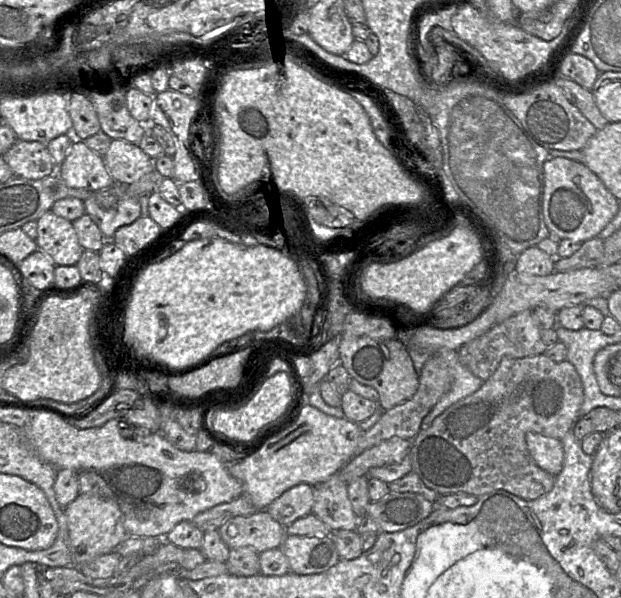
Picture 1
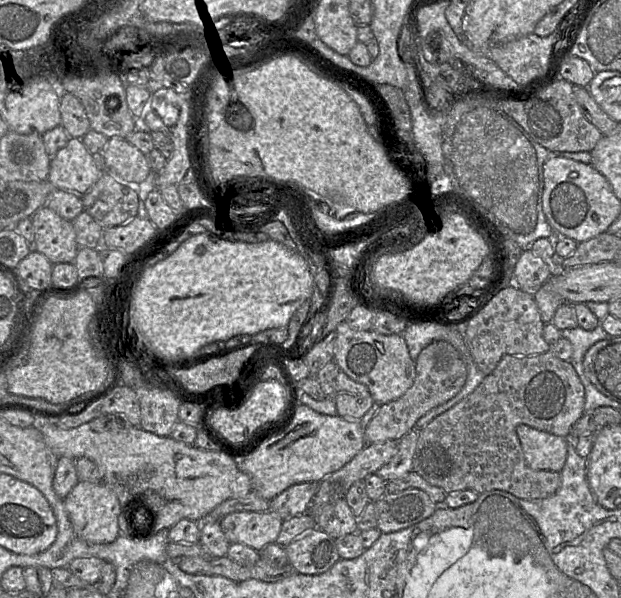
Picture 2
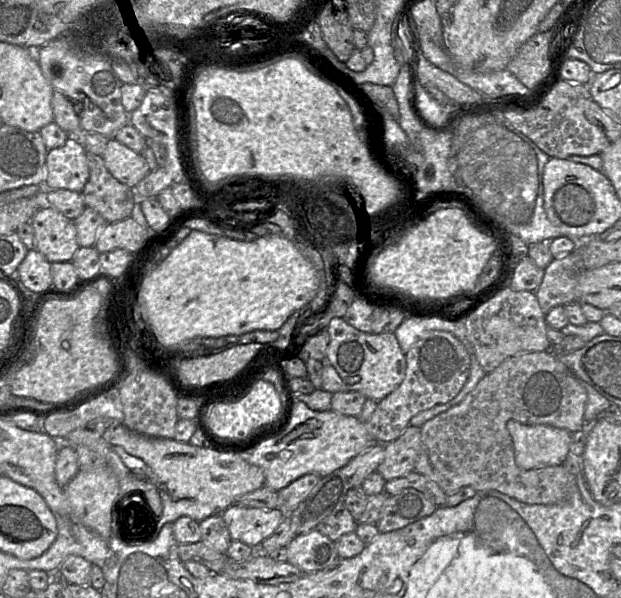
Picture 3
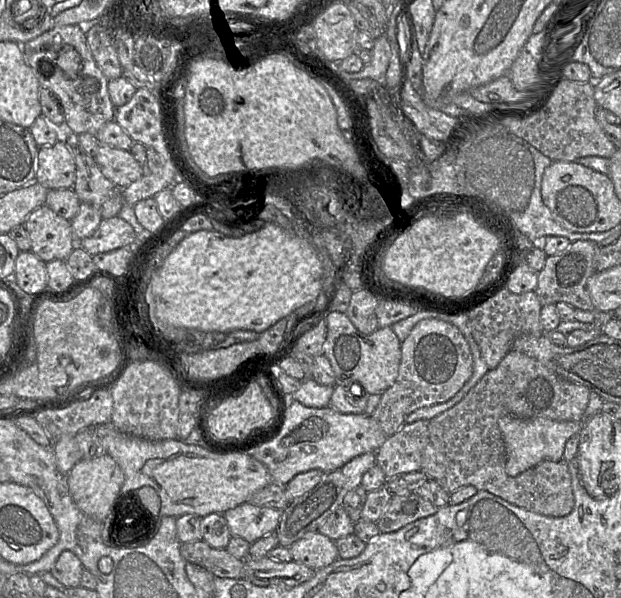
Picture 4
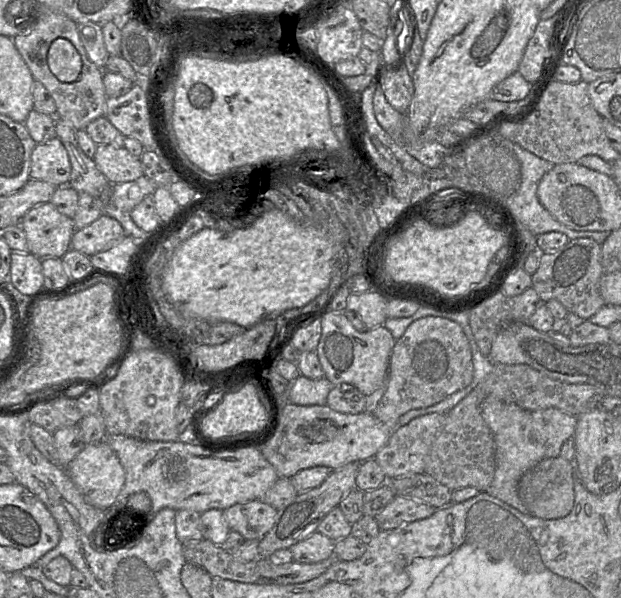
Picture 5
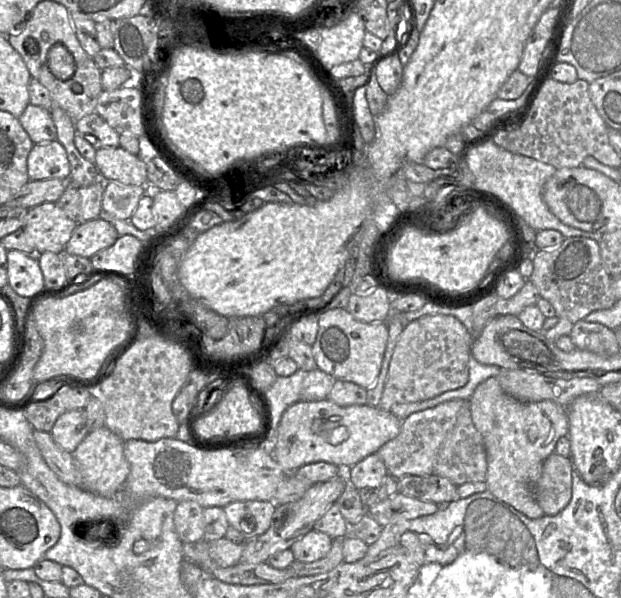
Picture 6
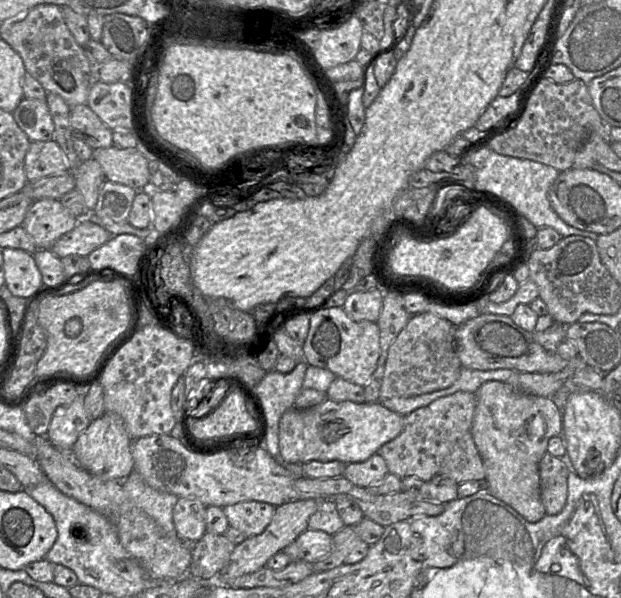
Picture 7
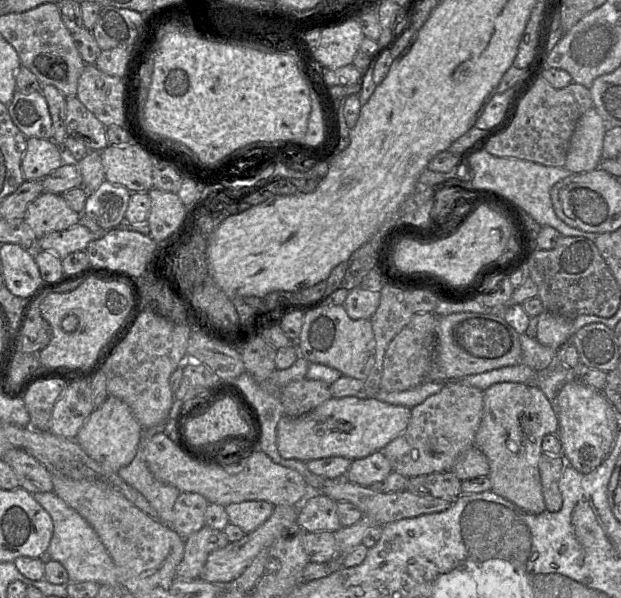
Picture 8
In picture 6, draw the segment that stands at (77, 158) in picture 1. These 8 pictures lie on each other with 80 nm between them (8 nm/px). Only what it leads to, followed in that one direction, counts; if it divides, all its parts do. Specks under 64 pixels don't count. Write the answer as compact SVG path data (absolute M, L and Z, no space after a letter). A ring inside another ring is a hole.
M57 139L34 144L27 158L27 169L30 180L70 178L67 153Z

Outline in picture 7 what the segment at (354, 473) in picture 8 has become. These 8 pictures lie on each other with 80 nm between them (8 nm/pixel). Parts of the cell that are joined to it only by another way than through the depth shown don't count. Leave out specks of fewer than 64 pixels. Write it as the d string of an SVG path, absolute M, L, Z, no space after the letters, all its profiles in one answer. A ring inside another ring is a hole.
M376 453L364 462L347 464L343 476L354 485L367 488L380 483L388 473L385 460Z

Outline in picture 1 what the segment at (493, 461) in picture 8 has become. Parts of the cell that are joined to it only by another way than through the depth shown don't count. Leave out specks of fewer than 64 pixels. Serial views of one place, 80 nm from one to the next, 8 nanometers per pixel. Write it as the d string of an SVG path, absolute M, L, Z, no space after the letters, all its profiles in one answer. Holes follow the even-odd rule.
M528 432L525 439L535 463L544 471L557 476L564 464L564 448L561 440L536 432Z

